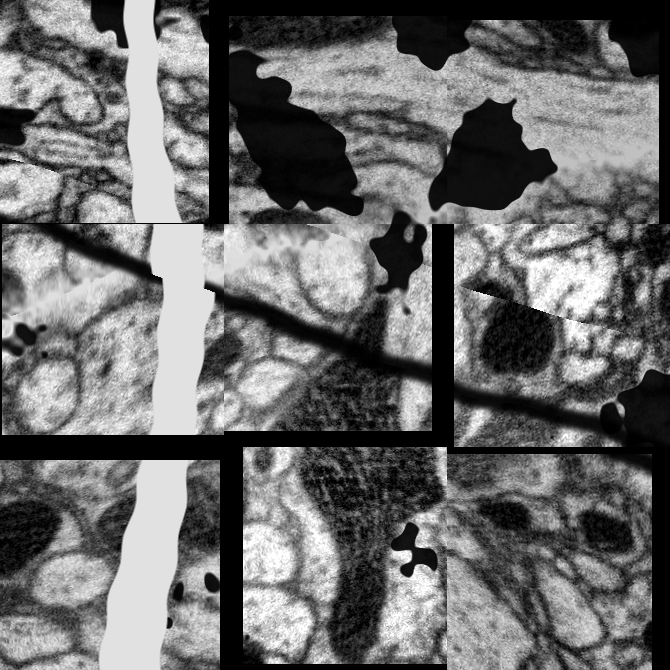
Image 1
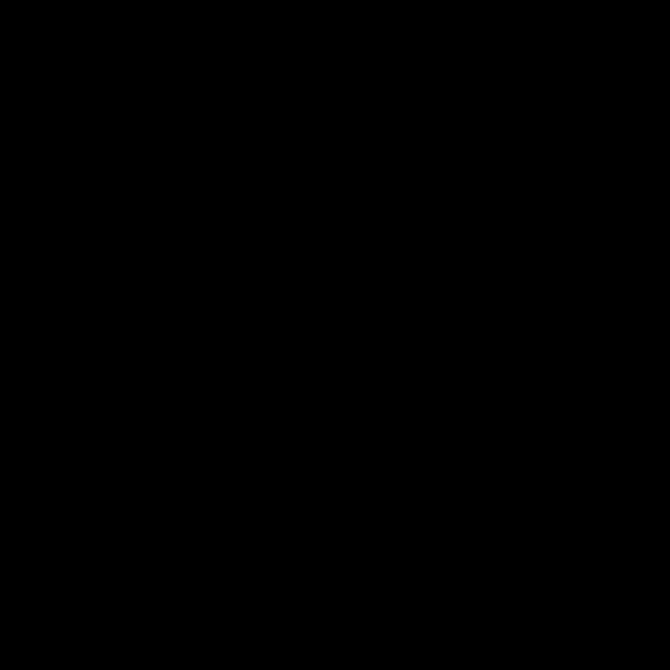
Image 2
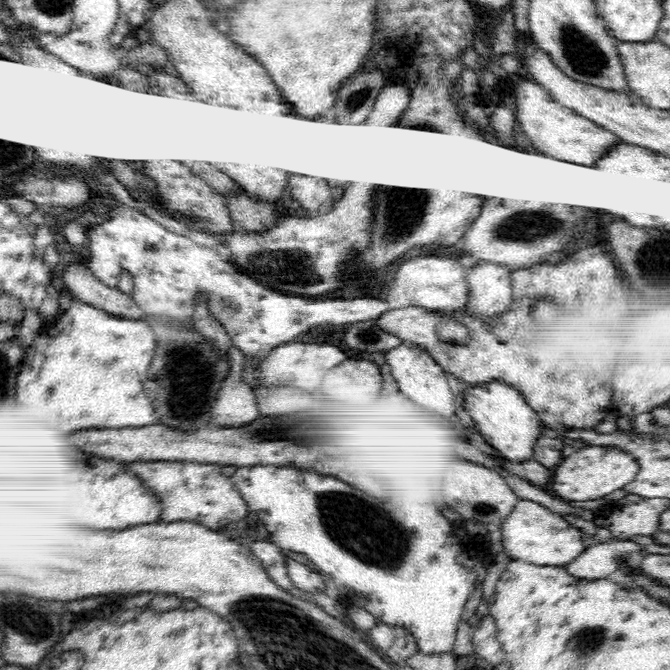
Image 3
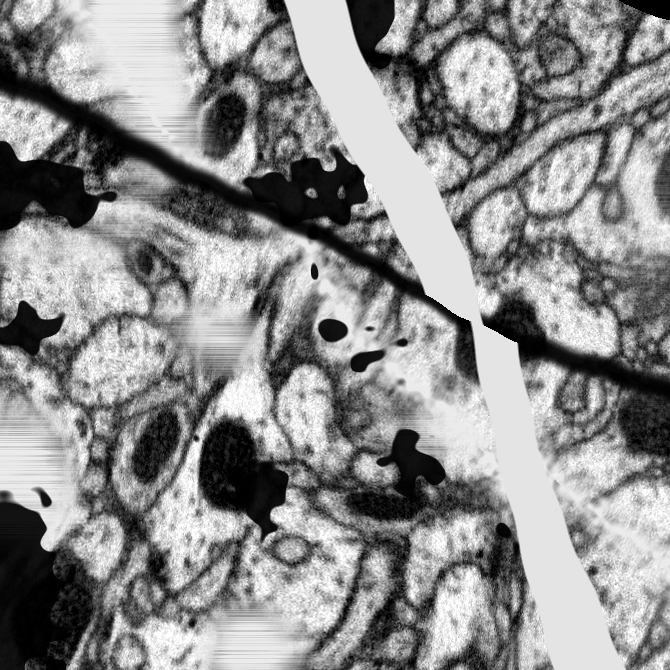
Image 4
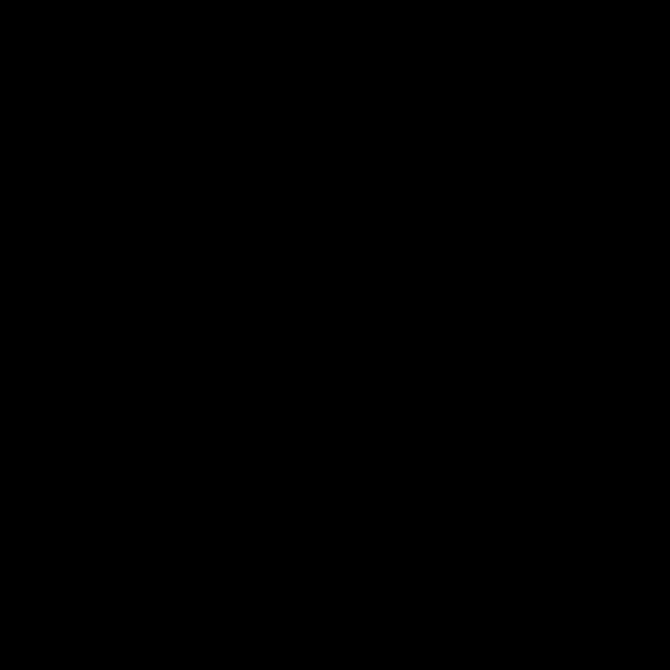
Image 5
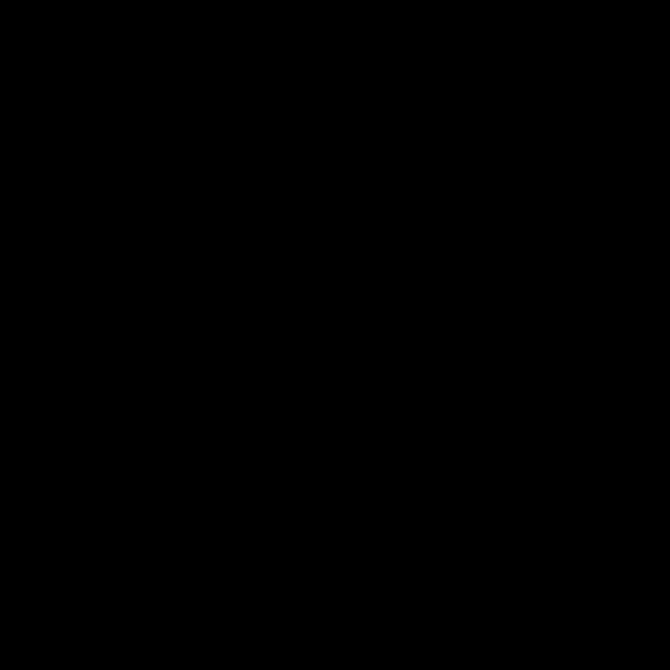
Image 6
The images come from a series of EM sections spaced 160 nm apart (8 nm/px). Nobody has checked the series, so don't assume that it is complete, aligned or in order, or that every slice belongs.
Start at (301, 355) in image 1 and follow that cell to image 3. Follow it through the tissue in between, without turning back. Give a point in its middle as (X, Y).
(165, 265)

